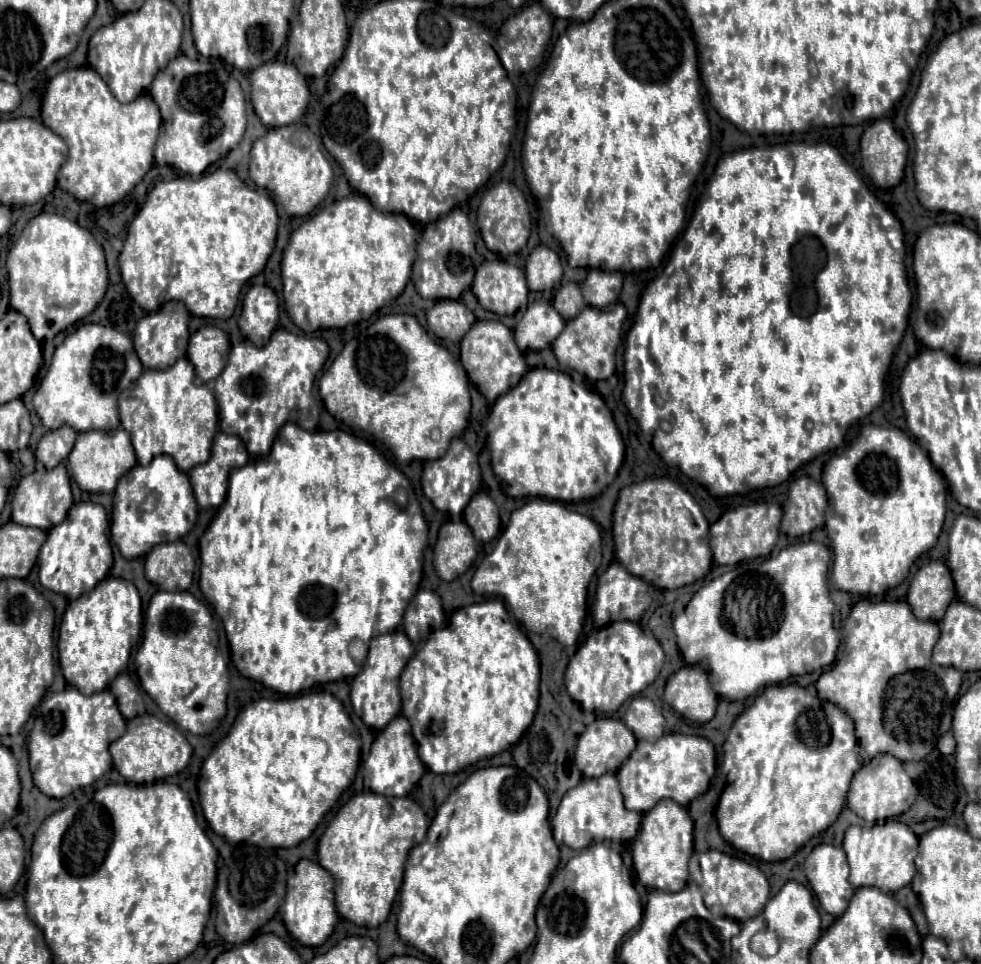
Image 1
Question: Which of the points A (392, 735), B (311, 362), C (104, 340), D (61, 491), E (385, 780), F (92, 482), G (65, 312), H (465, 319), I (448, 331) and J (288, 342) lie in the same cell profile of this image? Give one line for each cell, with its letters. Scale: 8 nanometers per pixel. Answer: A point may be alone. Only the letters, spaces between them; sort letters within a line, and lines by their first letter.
A E
B J
C
D
F
G
H I

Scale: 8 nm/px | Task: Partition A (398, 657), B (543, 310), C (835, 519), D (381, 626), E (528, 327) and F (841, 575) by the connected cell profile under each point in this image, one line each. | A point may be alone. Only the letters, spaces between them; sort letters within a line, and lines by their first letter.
A
B E
C F
D

